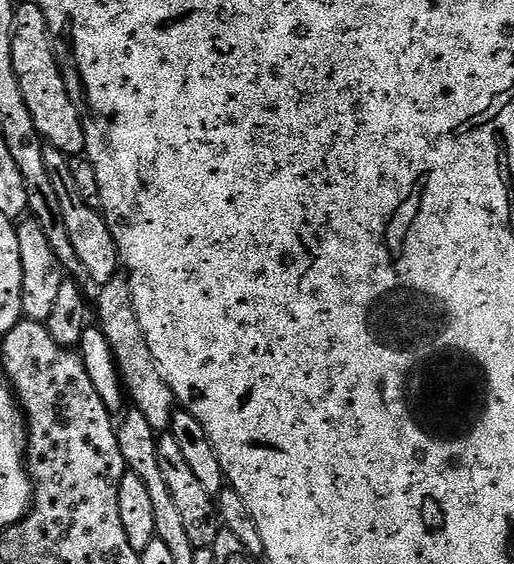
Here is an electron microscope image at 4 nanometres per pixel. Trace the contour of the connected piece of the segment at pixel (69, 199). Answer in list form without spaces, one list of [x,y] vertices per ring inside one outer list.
[[[48,148],[44,157],[46,166],[50,170],[50,182],[54,182],[58,202],[62,202],[62,214],[66,218],[66,230],[70,230],[75,259],[80,260],[81,266],[88,271],[89,278],[96,283],[96,286],[110,283],[122,268],[120,247],[114,242],[114,234],[110,234],[110,226],[104,221],[103,215],[82,198],[74,182],[74,174],[68,165],[69,157],[63,156],[57,148]]]

